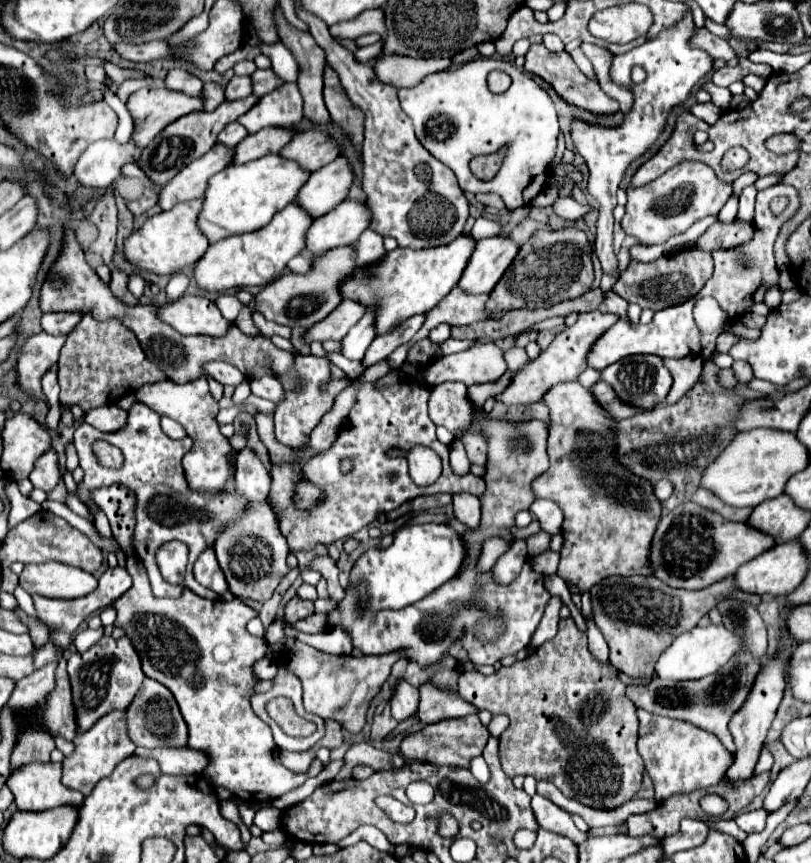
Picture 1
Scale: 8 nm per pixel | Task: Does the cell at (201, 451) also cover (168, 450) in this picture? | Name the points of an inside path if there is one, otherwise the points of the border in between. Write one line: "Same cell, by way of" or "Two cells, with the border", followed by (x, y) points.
Two cells, with the border (186, 436), (193, 440), (193, 446), (182, 458), (182, 468), (187, 485), (193, 491), (196, 491)

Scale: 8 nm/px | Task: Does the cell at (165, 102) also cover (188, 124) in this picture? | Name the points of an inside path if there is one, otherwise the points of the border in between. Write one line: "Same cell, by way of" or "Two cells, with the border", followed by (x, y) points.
Two cells, with the border (142, 150), (152, 141), (152, 138), (156, 137), (156, 134), (159, 134), (167, 125), (176, 121), (179, 117), (203, 110)

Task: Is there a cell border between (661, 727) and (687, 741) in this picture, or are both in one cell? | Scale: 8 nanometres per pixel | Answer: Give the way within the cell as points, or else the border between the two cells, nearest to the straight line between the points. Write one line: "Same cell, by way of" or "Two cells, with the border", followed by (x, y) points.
Same cell, by way of (673, 739)

